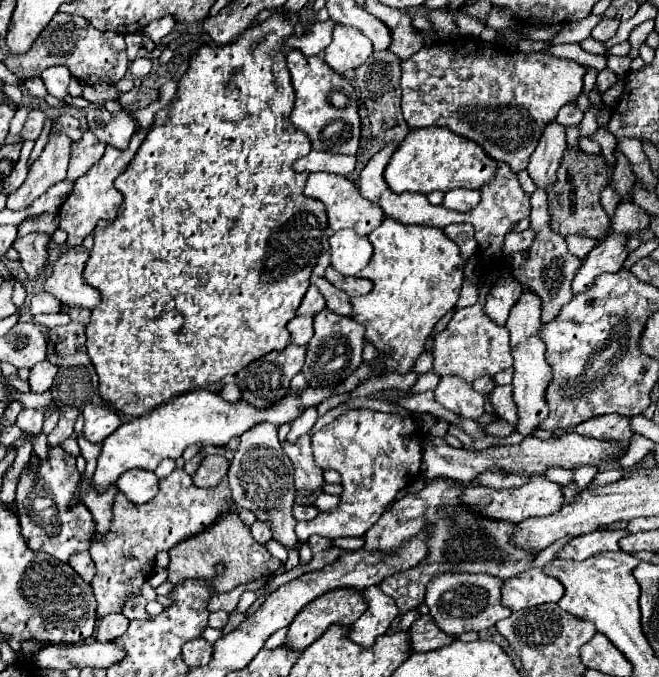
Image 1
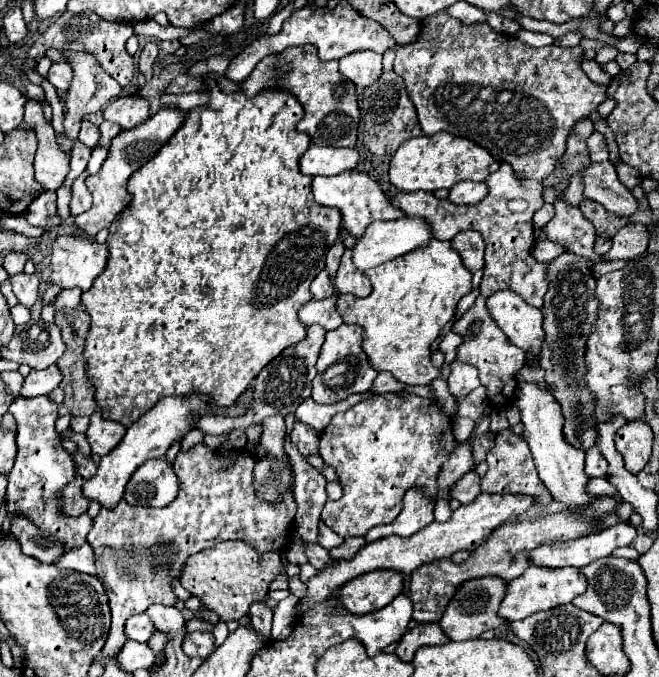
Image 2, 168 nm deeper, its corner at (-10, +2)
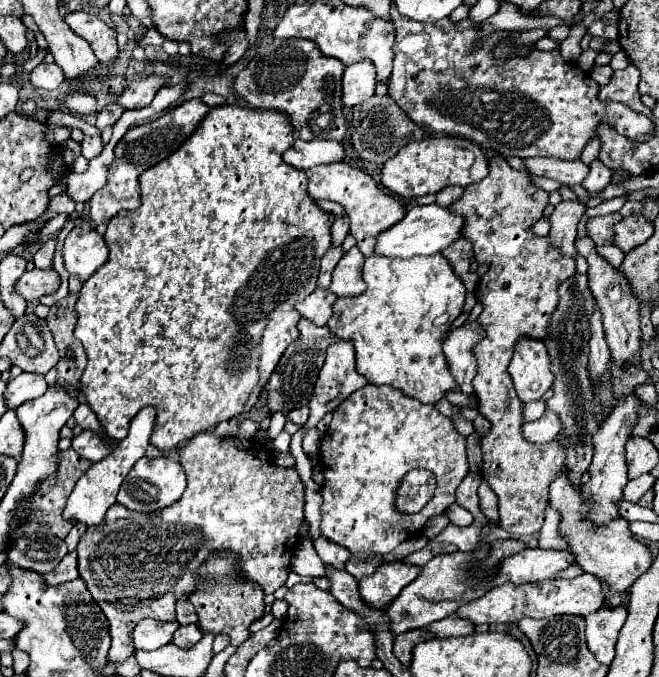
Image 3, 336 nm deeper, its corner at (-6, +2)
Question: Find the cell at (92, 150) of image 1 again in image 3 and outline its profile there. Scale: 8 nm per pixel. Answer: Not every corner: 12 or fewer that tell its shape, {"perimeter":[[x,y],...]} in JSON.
{"perimeter":[[116,102],[104,106],[96,122],[98,130],[114,124],[124,108]]}

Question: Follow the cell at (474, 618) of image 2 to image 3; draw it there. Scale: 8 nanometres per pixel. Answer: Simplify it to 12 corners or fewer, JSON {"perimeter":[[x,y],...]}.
{"perimeter":[[456,616],[432,622],[428,630],[434,636],[466,636],[474,632],[472,622]]}

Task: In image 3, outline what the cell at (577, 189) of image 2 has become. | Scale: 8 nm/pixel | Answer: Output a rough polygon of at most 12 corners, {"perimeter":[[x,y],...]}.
{"perimeter":[[560,202],[552,216],[550,242],[576,258],[578,272],[588,262],[578,256],[576,226],[584,214],[580,202]]}

